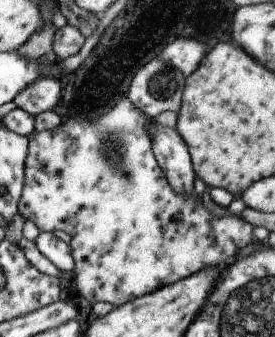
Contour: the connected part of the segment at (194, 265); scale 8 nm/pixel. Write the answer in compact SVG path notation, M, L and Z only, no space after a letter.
M127 97L120 99L113 107L100 117L96 119L67 119L63 120L61 125L54 127L52 130L40 131L33 133L27 138L27 153L24 161L24 180L23 189L20 195L20 199L17 204L17 213L24 218L24 220L30 221L39 232L53 232L63 231L70 235L70 255L74 261L74 274L76 275L76 289L86 301L90 304L96 302L109 303L113 307L119 307L132 299L137 299L142 295L147 295L156 289L161 289L180 279L189 277L196 271L202 271L206 267L218 267L218 271L224 270L228 265L233 263L234 255L254 243L255 240L252 236L252 225L242 221L240 217L236 215L215 217L203 207L202 201L196 196L193 191L190 193L182 193L182 195L176 195L168 181L164 179L164 175L158 167L154 156L150 151L150 127L152 127L152 119L148 118L142 111L138 111Z

